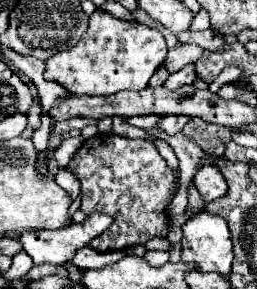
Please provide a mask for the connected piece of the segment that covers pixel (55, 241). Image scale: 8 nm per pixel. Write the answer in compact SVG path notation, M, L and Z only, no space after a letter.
M102 213L86 217L84 223L70 223L58 231L26 231L20 235L24 251L32 257L34 265L52 263L60 265L74 257L74 253L98 237L114 219Z

